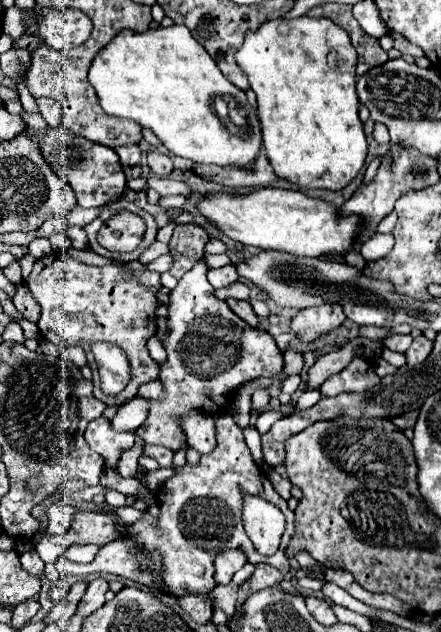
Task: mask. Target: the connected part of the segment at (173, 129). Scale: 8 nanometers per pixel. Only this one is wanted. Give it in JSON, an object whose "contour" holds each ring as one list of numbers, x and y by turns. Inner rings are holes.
{"contour":[[170,26,144,32,122,30,112,38,92,60,88,80,94,86,100,106,110,116,136,120,140,126,150,128,162,144,176,156,190,158,196,164,218,164,218,166,240,166,246,168,258,154,262,134,260,122,250,108,246,94,224,78,218,64,204,50,204,46,184,26],[222,98,226,102,226,118,214,108,214,102]]}

